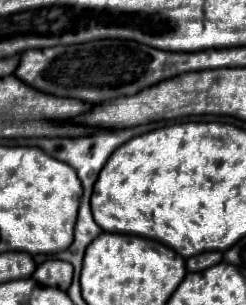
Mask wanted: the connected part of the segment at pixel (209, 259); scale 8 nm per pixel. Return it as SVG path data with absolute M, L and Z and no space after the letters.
M202 252L198 256L188 258L186 268L188 268L188 272L202 272L218 262L222 262L222 252Z

